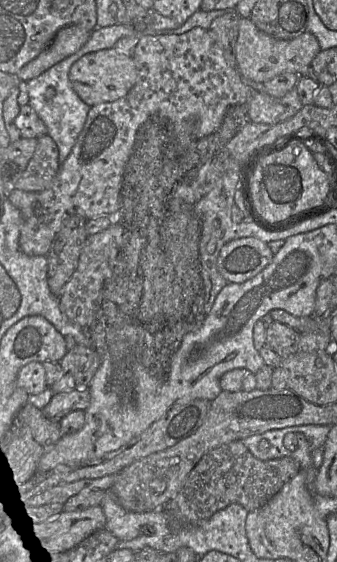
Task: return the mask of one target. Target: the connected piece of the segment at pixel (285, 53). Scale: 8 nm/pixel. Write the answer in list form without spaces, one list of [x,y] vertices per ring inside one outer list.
[[[250,18],[240,19],[235,45],[235,59],[240,75],[247,81],[264,83],[286,72],[293,72],[298,75],[310,67],[312,60],[320,51],[317,38],[308,31],[294,39],[280,40],[260,31]]]

